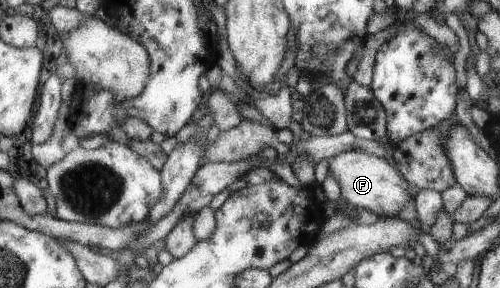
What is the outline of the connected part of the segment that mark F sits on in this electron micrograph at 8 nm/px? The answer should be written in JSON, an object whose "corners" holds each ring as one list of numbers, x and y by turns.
{"corners":[[358,151,338,153,329,160,328,173,340,186,340,197,349,206,363,207,376,213,379,218,396,217,405,207,405,203,415,197,417,189,391,166,385,158,369,155]]}

